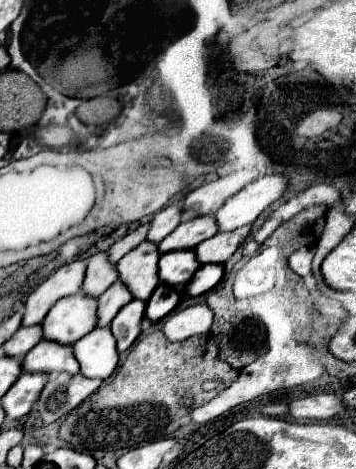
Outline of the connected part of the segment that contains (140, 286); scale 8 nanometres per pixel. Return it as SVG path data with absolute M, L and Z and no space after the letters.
M147 240L117 262L119 282L123 282L129 288L133 298L145 302L149 300L151 292L159 286L157 262L159 262L157 246Z

